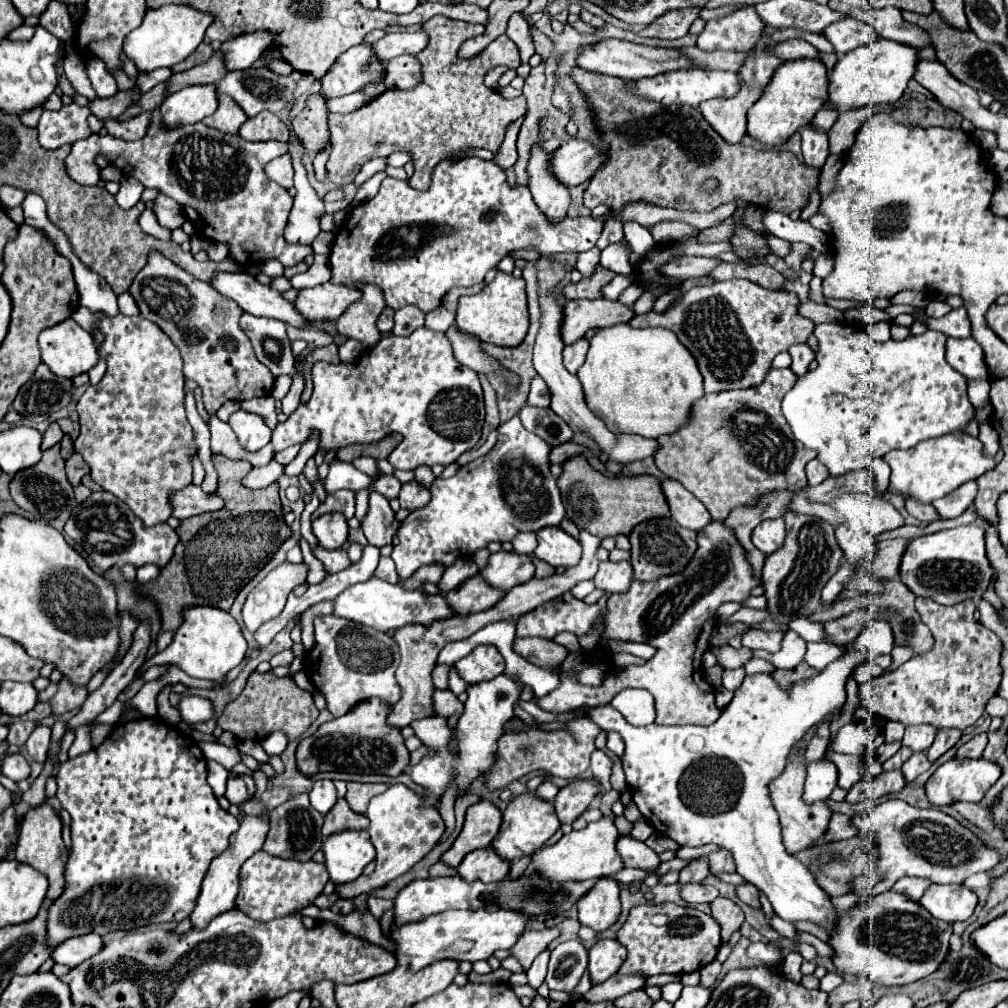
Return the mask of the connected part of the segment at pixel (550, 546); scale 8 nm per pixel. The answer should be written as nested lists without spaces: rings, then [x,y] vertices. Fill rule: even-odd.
[[[542,527],[536,531],[538,547],[534,555],[552,567],[572,567],[580,561],[582,545],[560,527]]]

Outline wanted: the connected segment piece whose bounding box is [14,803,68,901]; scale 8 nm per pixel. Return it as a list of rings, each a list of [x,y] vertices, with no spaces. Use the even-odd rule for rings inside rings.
[[[42,803],[40,807],[36,807],[24,815],[24,819],[20,823],[20,831],[18,831],[18,841],[14,845],[14,857],[16,857],[16,861],[26,863],[48,877],[48,883],[50,883],[48,893],[46,893],[48,901],[52,901],[52,899],[56,899],[56,895],[60,895],[60,891],[64,889],[64,863],[68,859],[68,851],[62,841],[62,821],[50,805]]]

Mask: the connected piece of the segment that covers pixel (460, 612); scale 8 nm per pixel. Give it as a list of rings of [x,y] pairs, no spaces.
[[[480,575],[466,579],[460,587],[446,593],[446,601],[450,609],[456,613],[456,617],[488,611],[488,607],[494,607],[502,597],[504,591],[488,587],[488,583],[480,579]]]

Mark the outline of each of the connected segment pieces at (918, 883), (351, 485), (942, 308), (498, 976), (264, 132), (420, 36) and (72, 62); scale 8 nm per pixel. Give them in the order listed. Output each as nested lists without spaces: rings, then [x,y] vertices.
[[[902,877],[902,879],[898,879],[896,883],[894,883],[894,887],[892,887],[892,891],[896,891],[896,893],[904,893],[904,895],[908,895],[912,901],[918,901],[922,895],[924,895],[924,891],[928,889],[928,879],[920,879],[920,877]]]
[[[338,461],[338,463],[330,465],[328,477],[324,479],[324,489],[328,495],[336,493],[340,489],[350,489],[350,491],[358,493],[362,489],[372,487],[376,479],[378,479],[378,475],[366,475],[362,471],[356,471],[350,463]]]
[[[928,303],[928,307],[926,307],[926,315],[936,317],[936,319],[944,317],[948,311],[952,311],[952,309],[950,309],[950,305],[946,305],[946,303]]]
[[[498,969],[498,971],[492,971],[490,975],[476,975],[474,971],[468,975],[472,983],[508,983],[512,973],[506,971],[506,969]]]
[[[262,111],[256,117],[248,119],[238,133],[246,141],[268,141],[268,139],[288,141],[288,127],[278,119],[278,115],[268,111]]]
[[[424,31],[418,33],[386,33],[372,45],[372,53],[384,65],[398,55],[416,55],[428,43],[428,35]]]
[[[66,55],[66,59],[64,59],[64,73],[66,73],[68,81],[72,83],[72,87],[76,89],[76,93],[88,97],[90,101],[96,97],[96,91],[92,89],[90,79],[88,79],[78,55]]]

